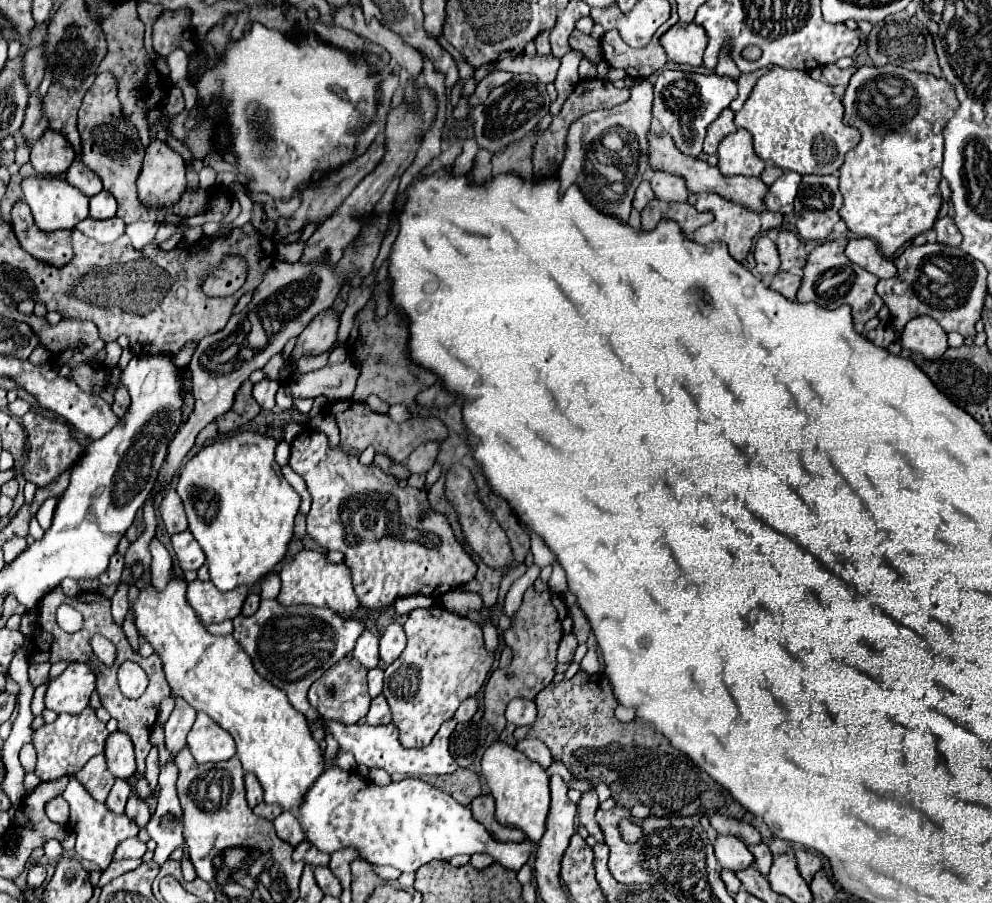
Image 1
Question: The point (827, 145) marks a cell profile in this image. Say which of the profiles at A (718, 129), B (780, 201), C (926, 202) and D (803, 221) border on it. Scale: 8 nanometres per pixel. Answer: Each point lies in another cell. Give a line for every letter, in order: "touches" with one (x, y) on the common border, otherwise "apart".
A: touches (733, 121)
B: touches (794, 171)
C: touches (847, 126)
D: touches (820, 174)

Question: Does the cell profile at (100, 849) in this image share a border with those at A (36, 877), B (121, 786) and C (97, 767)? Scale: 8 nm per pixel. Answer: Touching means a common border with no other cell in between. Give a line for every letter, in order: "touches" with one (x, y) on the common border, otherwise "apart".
A: apart
B: touches (111, 810)
C: touches (87, 790)

